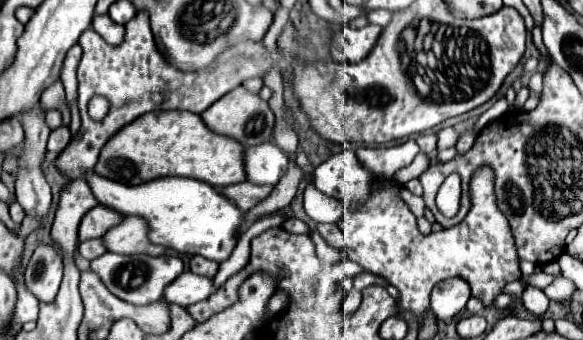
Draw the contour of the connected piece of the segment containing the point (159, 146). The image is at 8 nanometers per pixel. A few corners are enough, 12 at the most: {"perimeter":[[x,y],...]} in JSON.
{"perimeter":[[154,111],[102,147],[124,185],[246,181],[238,141],[190,111]]}

